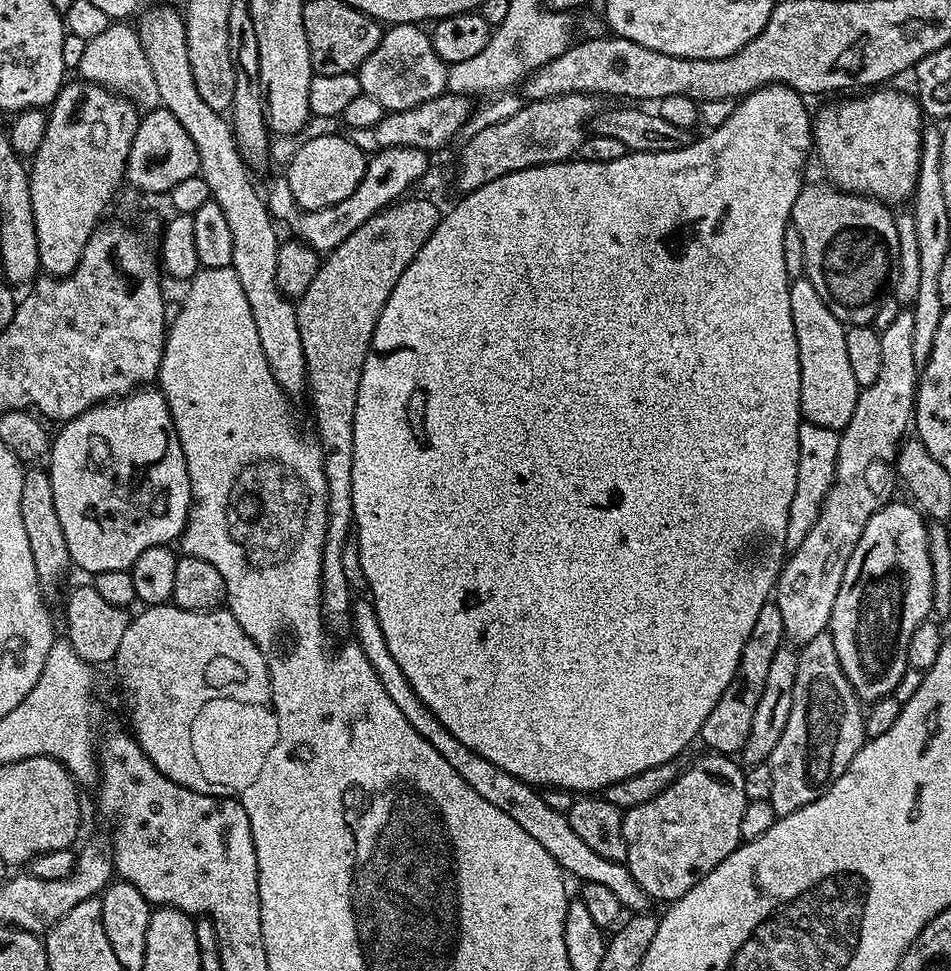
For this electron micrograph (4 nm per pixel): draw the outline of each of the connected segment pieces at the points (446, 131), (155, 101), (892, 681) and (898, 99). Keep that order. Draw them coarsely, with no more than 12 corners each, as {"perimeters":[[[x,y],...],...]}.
{"perimeters":[[[445,91],[422,106],[348,128],[354,146],[435,154],[465,131],[474,104]],[[109,23],[85,43],[79,79],[160,104],[139,31]],[[885,504],[834,610],[838,662],[864,702],[893,695],[932,612],[928,524]],[[872,90],[815,113],[827,183],[889,206],[916,189],[926,117]]]}

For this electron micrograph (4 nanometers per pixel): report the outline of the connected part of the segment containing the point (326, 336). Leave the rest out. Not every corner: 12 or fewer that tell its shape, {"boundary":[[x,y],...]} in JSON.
{"boundary":[[401,198],[296,301],[328,487],[322,610],[352,624],[354,406],[378,314],[442,215]]}

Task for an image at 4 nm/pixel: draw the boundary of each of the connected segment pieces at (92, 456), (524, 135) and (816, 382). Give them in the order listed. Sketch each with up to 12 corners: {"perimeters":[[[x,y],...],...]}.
{"perimeters":[[[164,393],[50,440],[69,561],[129,570],[179,541],[192,491]],[[529,100],[471,133],[456,184],[576,156],[601,101]],[[806,278],[789,283],[800,411],[843,430],[861,386],[846,325]]]}

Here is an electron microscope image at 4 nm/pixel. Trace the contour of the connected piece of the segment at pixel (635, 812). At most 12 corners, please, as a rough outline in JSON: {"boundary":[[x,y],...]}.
{"boundary":[[708,756],[624,812],[626,863],[682,898],[742,843],[745,769]]}

